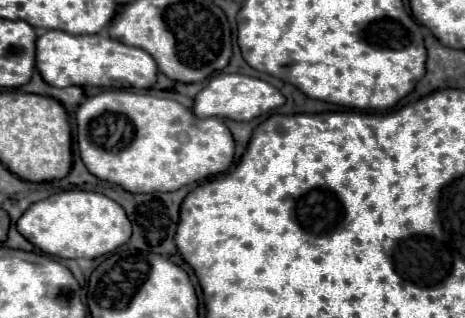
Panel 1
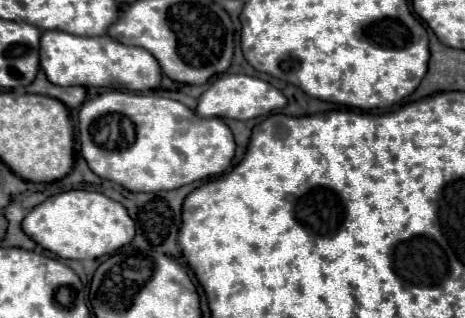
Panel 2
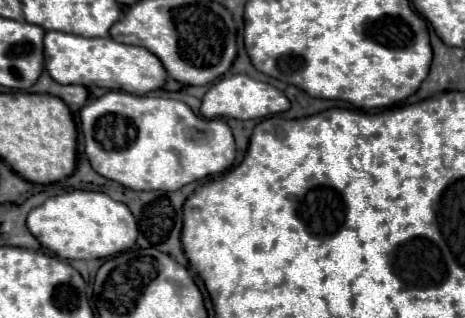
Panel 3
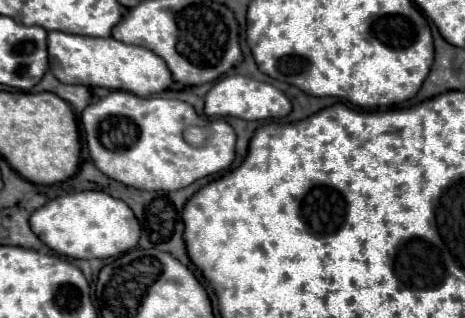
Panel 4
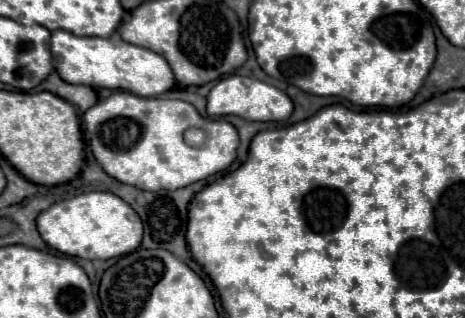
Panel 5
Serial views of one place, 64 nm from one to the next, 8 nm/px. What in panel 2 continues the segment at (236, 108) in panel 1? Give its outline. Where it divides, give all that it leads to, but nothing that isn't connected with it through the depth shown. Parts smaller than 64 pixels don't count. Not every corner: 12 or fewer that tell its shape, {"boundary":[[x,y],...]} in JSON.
{"boundary":[[222,74],[198,98],[204,118],[250,120],[286,106],[260,78]]}

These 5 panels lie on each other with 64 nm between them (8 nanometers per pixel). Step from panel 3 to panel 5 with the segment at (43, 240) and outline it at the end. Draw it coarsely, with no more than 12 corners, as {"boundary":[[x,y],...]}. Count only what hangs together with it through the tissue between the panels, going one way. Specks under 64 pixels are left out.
{"boundary":[[110,192],[54,202],[36,218],[66,256],[108,260],[142,242],[136,212]]}

